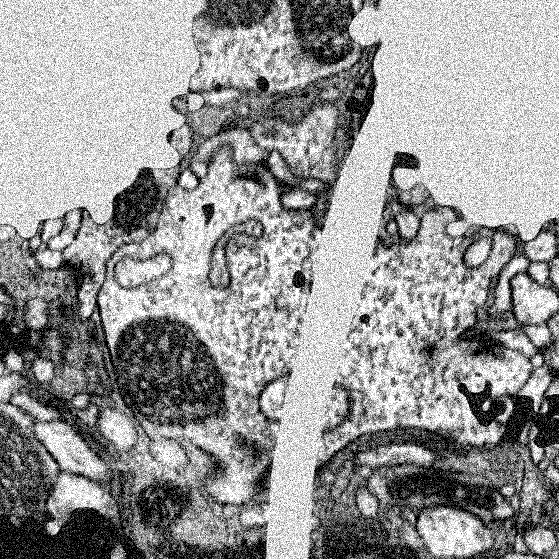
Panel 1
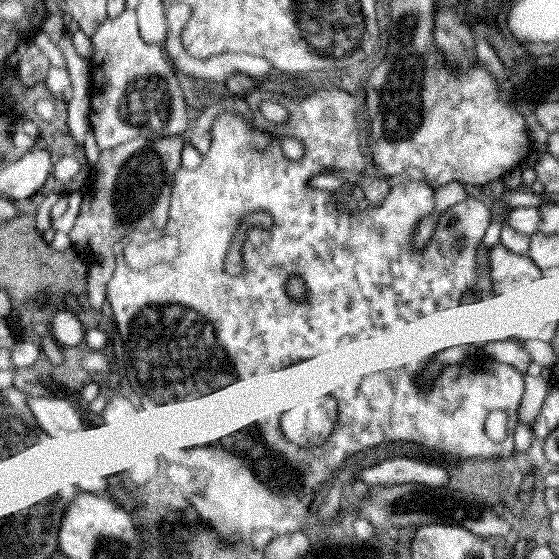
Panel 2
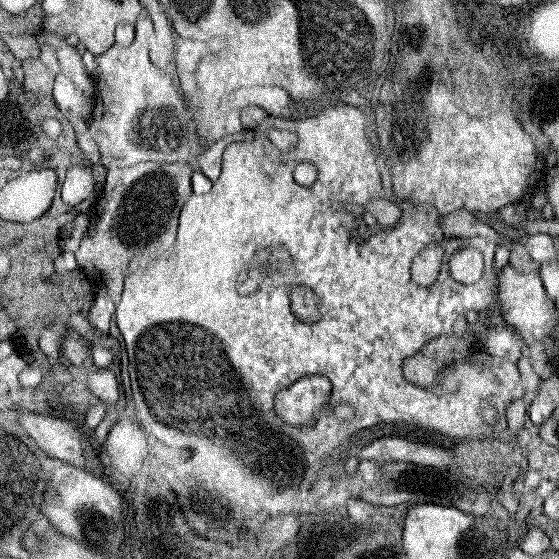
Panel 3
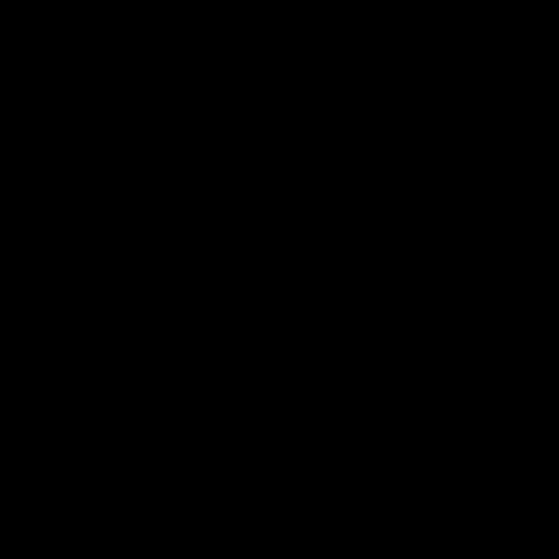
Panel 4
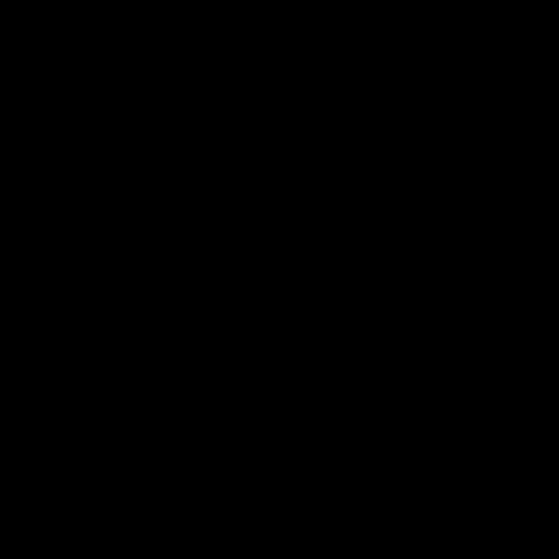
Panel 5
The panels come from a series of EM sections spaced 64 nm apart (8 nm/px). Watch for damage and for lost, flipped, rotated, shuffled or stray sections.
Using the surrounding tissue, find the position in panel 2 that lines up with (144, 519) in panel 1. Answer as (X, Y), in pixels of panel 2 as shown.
(166, 542)

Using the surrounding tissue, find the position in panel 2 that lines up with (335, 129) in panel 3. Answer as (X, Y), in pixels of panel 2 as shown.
(328, 111)

